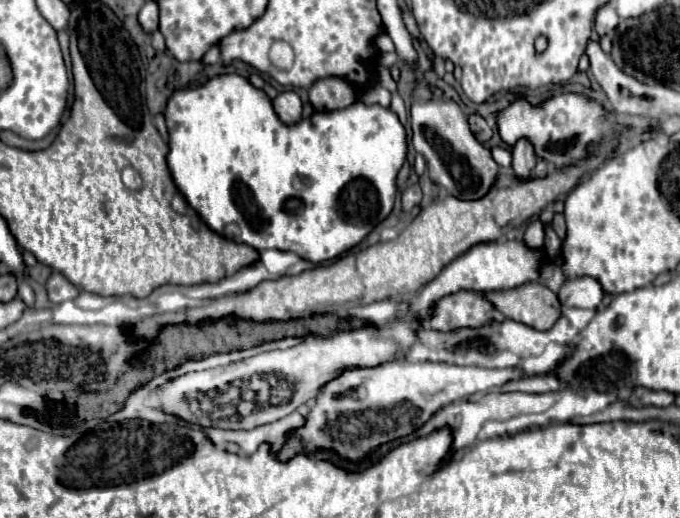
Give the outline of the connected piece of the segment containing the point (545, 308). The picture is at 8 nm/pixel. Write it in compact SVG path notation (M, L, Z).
M527 282L505 292L483 294L505 318L527 324L535 330L549 330L561 316L557 294L541 282Z

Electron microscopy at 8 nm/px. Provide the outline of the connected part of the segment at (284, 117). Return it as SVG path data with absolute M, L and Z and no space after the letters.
M281 92L275 100L273 100L273 106L275 106L275 112L277 116L281 118L283 124L295 124L299 118L301 118L301 98L295 94L295 92Z

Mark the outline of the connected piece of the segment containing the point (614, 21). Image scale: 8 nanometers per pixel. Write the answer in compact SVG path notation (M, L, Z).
M605 4L603 8L597 10L595 16L595 30L599 36L609 34L611 30L615 30L615 26L619 24L619 14L615 12L615 8L611 4Z

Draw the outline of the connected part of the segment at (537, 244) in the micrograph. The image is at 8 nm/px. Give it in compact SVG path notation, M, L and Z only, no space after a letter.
M533 220L527 226L523 240L529 248L543 248L543 224L541 224L541 220Z

